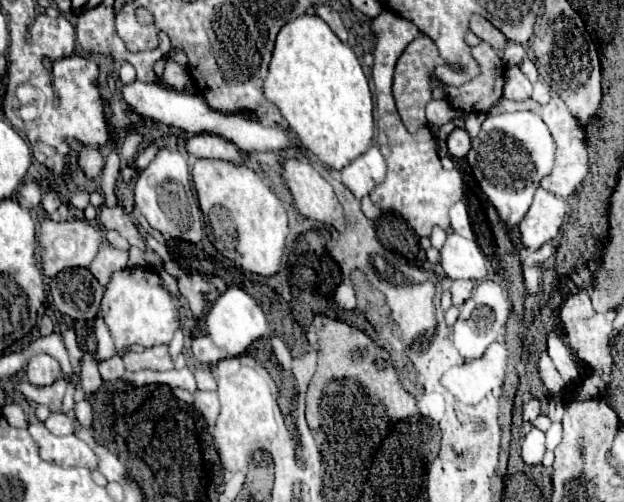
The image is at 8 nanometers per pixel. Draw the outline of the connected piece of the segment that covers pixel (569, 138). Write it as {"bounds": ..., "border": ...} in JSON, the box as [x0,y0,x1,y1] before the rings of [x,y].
{"bounds":[492,96,590,198],"border":[[[554,96],[546,106],[540,106],[538,102],[534,102],[532,98],[524,100],[524,102],[514,102],[514,100],[508,100],[508,98],[500,98],[494,106],[492,106],[492,114],[498,114],[498,112],[514,112],[514,110],[532,110],[536,114],[542,116],[542,120],[548,122],[548,128],[552,130],[552,136],[556,140],[556,146],[558,146],[558,152],[556,152],[556,164],[554,164],[554,170],[550,176],[546,176],[540,186],[556,196],[562,196],[562,198],[568,198],[572,194],[576,194],[582,184],[584,184],[584,178],[588,176],[588,170],[590,170],[590,158],[588,158],[588,142],[586,142],[586,132],[584,128],[580,128],[580,122],[576,122],[572,118],[572,114],[568,112],[566,106],[562,106],[564,100],[560,100],[560,96]]]}

